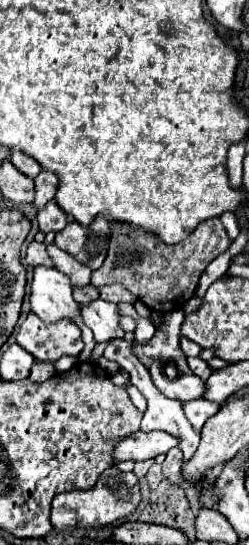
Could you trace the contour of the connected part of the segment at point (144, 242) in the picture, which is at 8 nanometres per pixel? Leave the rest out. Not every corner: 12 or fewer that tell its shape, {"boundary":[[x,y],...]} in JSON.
{"boundary":[[219,218],[177,246],[111,226],[91,286],[119,282],[149,310],[177,310],[231,244]]}

